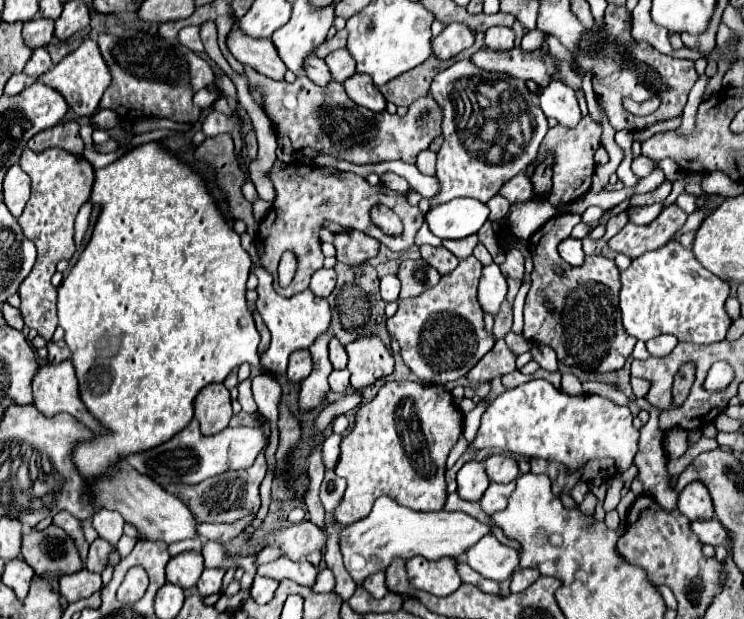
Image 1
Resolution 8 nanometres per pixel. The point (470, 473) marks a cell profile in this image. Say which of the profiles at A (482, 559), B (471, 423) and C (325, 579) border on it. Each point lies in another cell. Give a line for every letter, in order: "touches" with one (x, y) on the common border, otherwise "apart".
A: apart
B: apart
C: apart

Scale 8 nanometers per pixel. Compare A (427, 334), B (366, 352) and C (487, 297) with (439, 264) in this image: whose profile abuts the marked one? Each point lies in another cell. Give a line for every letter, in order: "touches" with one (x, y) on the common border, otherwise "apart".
A: touches (451, 270)
B: apart
C: apart

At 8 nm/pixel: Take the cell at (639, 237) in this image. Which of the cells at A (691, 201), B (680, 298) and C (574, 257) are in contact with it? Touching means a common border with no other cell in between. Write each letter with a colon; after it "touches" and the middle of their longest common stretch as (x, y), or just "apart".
A: touches (682, 208)
B: touches (652, 250)
C: apart

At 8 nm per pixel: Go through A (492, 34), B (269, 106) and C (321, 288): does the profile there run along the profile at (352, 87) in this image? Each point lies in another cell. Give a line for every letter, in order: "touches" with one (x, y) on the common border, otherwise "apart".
A: apart
B: touches (357, 103)
C: apart

